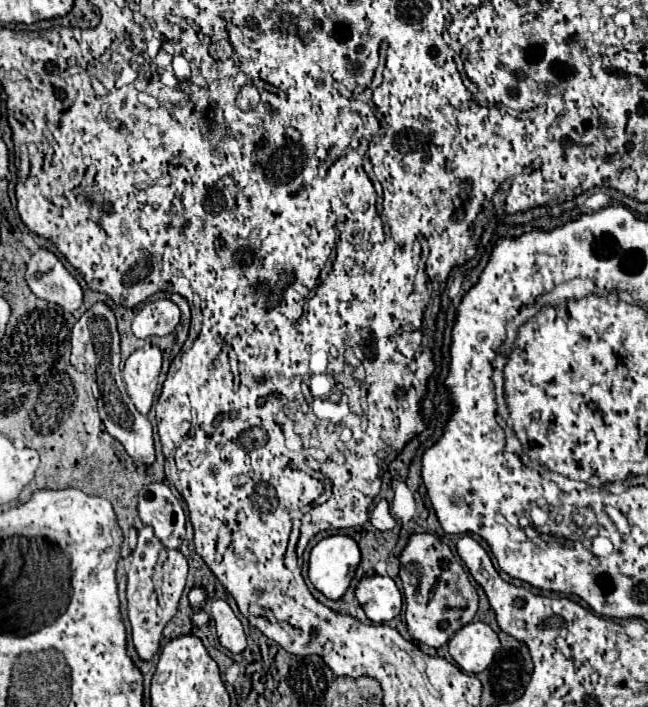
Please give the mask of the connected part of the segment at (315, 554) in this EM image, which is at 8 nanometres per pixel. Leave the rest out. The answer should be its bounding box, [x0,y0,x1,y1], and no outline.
[308,534,360,600]

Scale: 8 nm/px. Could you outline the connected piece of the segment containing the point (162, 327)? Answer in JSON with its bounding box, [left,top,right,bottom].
[132,298,180,338]

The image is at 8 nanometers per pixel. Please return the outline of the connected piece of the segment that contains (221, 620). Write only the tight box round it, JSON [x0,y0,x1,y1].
[208,598,246,652]

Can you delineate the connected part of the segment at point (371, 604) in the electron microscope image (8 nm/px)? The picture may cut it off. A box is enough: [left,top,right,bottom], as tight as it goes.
[356,574,402,624]

